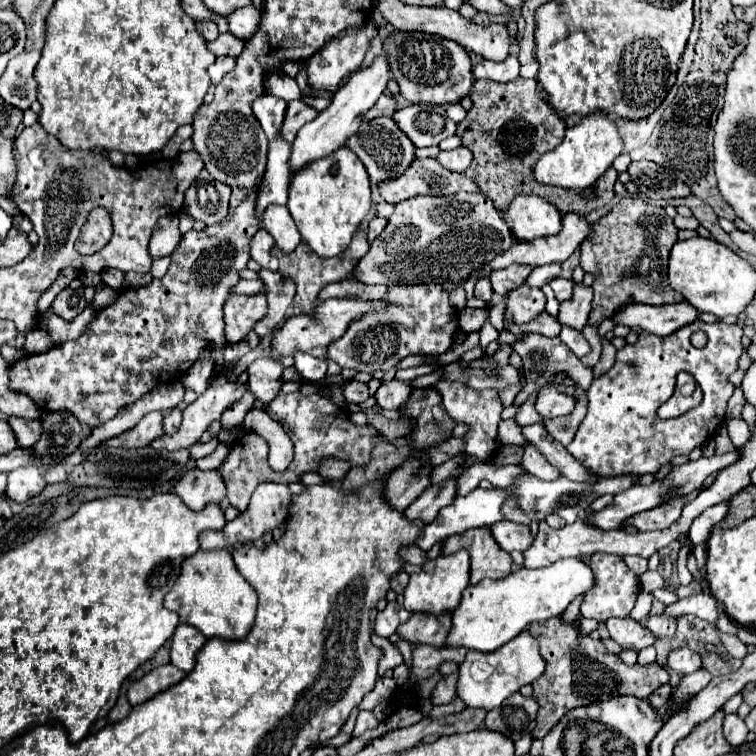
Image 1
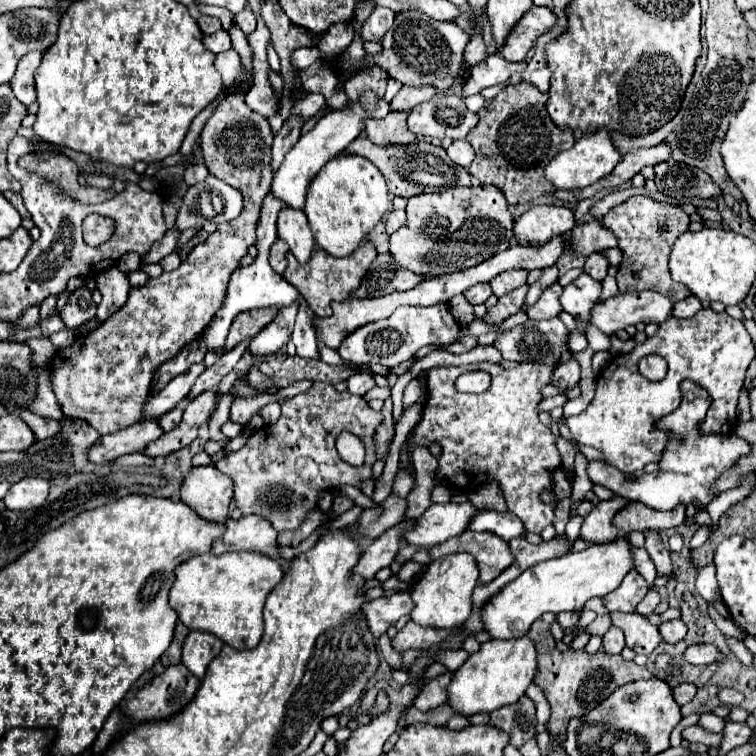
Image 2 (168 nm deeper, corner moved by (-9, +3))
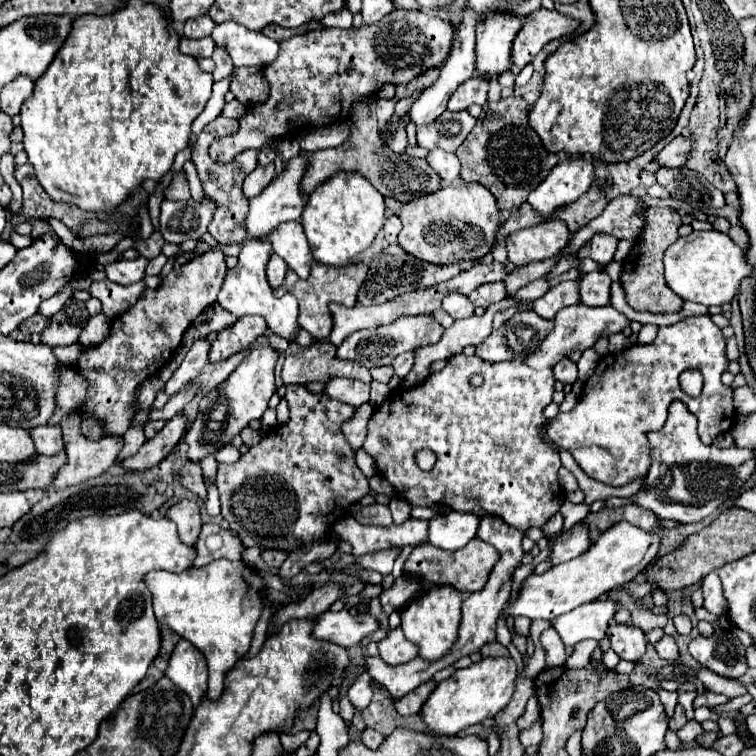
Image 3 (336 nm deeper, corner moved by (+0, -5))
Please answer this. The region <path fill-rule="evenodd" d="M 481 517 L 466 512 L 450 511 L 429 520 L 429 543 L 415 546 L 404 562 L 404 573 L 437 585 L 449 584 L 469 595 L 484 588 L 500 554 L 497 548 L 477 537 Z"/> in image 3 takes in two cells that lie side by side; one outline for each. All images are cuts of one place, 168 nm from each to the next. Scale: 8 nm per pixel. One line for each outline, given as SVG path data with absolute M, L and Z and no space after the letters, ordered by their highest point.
M450 511L429 520L429 543L444 550L458 550L477 537L481 517Z
M478 537L458 550L444 550L426 543L412 548L408 560L404 562L403 571L411 576L420 577L424 582L434 582L437 585L449 584L459 592L469 595L484 588L499 558L498 549Z

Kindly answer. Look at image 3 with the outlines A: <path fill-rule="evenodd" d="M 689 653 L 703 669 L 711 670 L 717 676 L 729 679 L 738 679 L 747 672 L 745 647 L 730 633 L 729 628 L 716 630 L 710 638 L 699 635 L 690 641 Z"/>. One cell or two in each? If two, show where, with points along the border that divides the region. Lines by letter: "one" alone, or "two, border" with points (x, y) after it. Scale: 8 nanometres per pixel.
A: one

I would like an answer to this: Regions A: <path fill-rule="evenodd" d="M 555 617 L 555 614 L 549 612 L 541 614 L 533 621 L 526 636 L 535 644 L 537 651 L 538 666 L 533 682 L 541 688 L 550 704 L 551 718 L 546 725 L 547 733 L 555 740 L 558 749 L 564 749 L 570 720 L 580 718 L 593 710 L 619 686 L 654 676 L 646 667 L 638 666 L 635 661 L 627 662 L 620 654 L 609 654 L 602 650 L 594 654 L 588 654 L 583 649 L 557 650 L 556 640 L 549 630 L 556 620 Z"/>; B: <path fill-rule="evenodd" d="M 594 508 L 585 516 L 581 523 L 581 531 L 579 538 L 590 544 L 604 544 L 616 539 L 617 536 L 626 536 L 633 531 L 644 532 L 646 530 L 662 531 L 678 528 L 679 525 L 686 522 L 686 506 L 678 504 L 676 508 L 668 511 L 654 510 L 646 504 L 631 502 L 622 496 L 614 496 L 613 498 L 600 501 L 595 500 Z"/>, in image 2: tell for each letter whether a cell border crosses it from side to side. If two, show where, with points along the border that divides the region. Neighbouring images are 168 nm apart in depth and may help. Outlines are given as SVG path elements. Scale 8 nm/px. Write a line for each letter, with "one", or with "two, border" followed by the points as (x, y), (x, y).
A: one
B: two, border (630, 501), (611, 520), (617, 535)

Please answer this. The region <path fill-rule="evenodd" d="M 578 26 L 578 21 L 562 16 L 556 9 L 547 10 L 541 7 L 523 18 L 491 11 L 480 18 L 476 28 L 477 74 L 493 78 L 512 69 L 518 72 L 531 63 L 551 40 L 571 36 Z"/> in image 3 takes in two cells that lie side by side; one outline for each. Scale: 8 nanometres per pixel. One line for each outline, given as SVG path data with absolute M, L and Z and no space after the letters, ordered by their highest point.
M540 8L522 18L523 24L512 43L511 62L516 72L541 52L551 40L571 36L579 26L578 21L562 16L556 9Z
M491 11L476 28L476 70L479 76L498 77L512 70L512 43L522 27L517 15Z

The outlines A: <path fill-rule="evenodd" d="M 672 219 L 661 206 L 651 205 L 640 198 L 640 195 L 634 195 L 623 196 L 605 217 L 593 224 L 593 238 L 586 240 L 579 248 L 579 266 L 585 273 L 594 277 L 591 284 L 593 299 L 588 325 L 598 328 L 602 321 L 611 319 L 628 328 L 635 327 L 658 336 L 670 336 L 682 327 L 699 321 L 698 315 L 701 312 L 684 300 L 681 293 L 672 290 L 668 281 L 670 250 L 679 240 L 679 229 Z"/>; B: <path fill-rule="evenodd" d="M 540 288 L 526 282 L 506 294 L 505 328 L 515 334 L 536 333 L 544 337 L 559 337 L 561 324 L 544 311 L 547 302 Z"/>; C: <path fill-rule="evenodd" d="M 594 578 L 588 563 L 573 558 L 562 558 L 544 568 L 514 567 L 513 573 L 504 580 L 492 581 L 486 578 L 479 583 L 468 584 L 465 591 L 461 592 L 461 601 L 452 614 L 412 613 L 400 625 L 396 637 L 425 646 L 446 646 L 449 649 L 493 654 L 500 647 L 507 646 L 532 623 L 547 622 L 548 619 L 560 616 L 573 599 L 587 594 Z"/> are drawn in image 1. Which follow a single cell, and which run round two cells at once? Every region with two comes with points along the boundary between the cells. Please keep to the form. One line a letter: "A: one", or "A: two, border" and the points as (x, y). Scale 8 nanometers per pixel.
A: two, border (683, 300), (659, 305), (633, 303), (624, 306), (613, 319)
B: two, border (543, 311), (522, 324), (513, 321), (506, 323)
C: two, border (451, 614), (450, 626), (444, 636), (445, 645)

